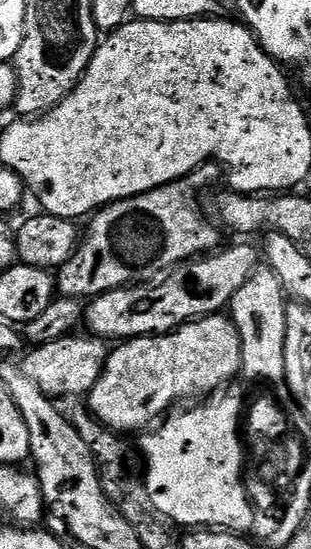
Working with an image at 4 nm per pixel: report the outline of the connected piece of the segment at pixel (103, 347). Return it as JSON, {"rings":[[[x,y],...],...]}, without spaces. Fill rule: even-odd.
{"rings":[[[89,333],[81,334],[64,335],[62,339],[34,346],[33,352],[23,362],[25,375],[31,377],[31,381],[35,381],[35,385],[39,385],[39,389],[54,400],[61,401],[64,395],[88,396],[109,359],[111,347],[106,340]]]}

